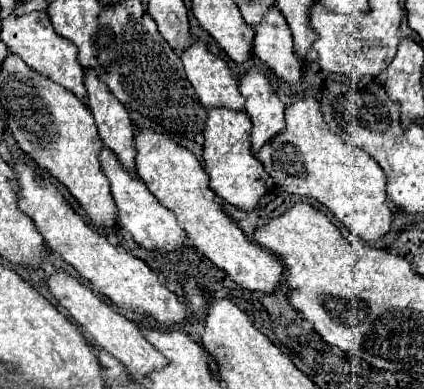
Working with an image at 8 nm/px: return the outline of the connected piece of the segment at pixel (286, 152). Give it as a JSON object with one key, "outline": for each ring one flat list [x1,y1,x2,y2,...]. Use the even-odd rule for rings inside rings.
{"outline":[[314,97,296,99,286,109,286,127,268,141,256,159,264,165,274,185,290,195,318,201,334,219,368,243,378,243,392,227,394,213,386,201,386,175,364,151,346,151,342,137,330,133]]}

